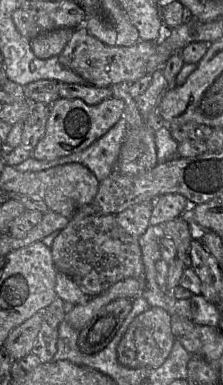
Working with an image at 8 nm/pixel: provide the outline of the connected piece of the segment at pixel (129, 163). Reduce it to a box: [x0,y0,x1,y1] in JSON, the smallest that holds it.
[110,68,170,175]

